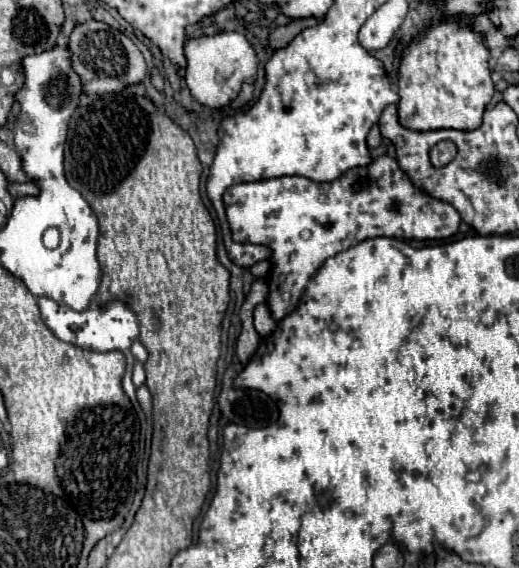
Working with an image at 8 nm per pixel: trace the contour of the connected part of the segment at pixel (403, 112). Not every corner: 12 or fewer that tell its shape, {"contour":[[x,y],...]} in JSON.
{"contour":[[459,17],[413,39],[399,121],[479,127],[493,97],[489,49]]}

